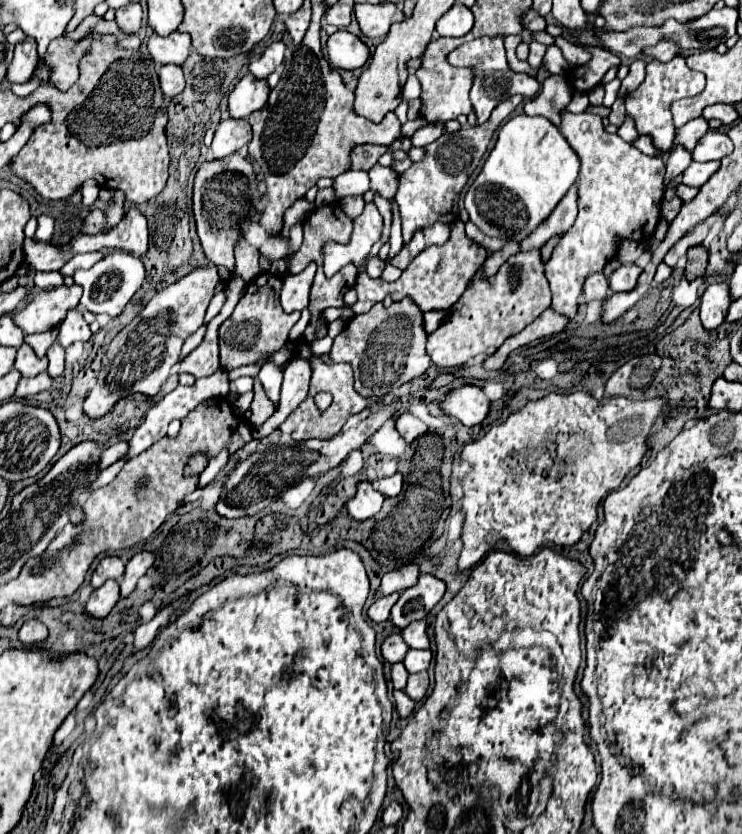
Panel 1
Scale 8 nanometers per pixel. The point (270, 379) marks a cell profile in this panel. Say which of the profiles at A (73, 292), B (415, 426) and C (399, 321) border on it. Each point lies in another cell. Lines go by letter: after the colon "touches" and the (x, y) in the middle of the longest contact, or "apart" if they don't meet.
A: apart
B: apart
C: apart

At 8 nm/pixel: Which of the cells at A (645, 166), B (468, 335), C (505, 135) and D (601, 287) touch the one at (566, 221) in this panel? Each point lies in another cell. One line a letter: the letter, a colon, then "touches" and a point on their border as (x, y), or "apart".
A: touches (576, 209)
B: touches (530, 249)
C: touches (551, 211)
D: apart

